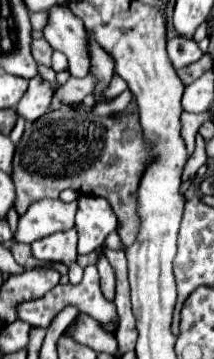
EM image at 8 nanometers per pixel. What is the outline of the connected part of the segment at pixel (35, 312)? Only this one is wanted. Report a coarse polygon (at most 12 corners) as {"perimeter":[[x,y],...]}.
{"perimeter":[[95,265],[79,285],[57,285],[17,307],[29,325],[51,325],[69,305],[103,325],[119,323]]}

